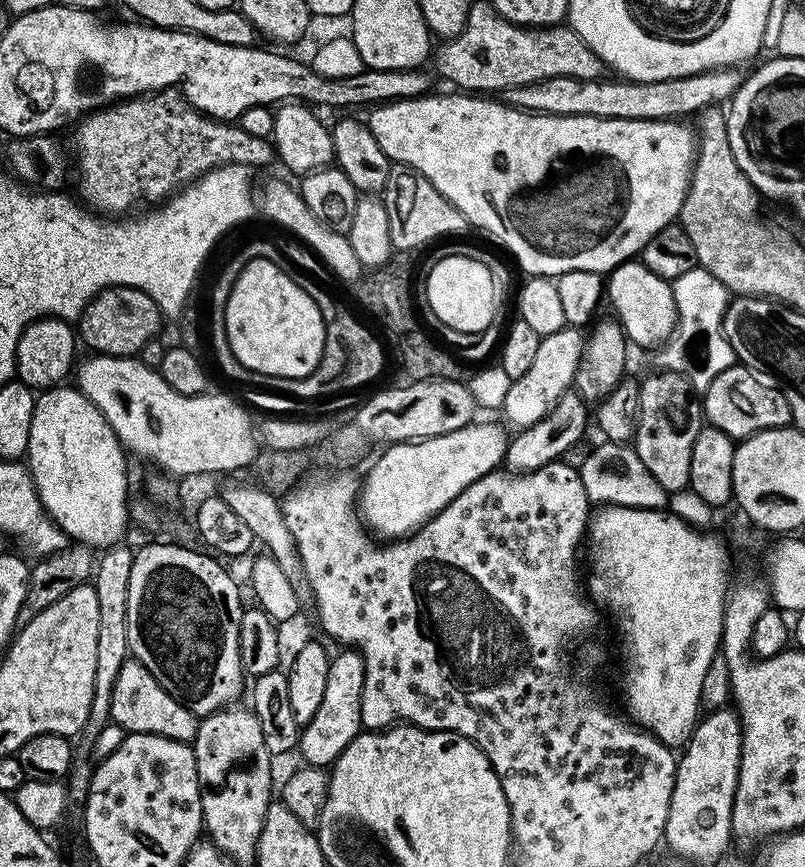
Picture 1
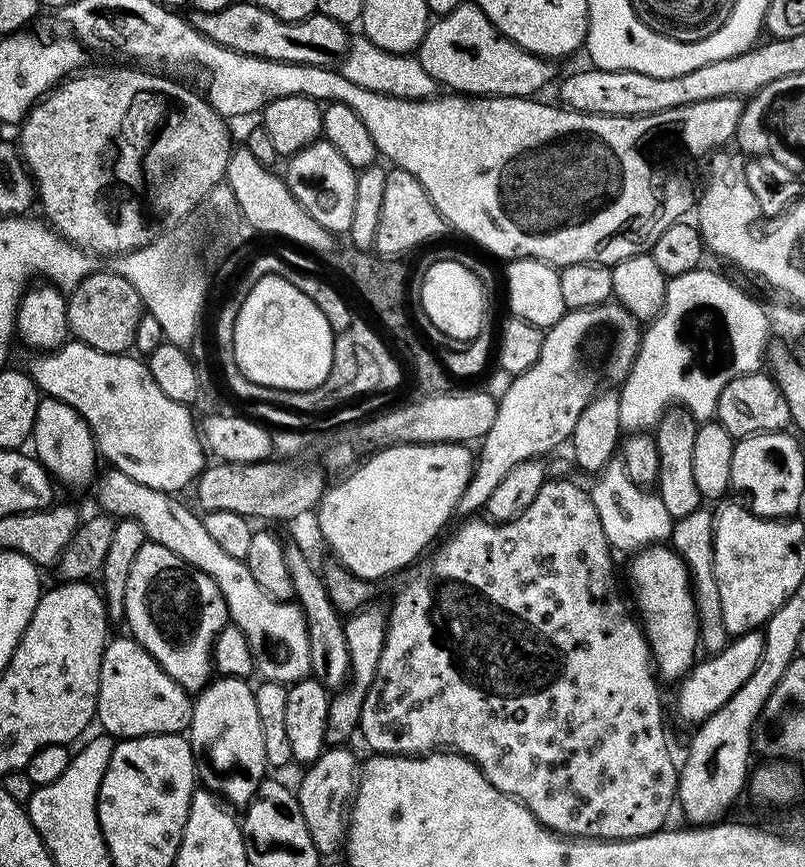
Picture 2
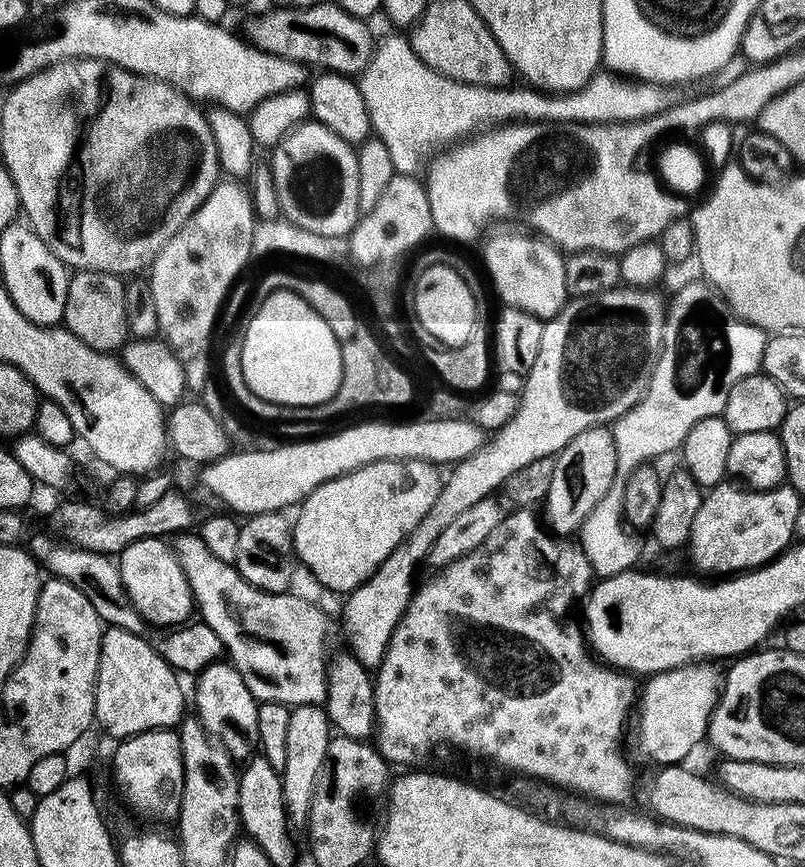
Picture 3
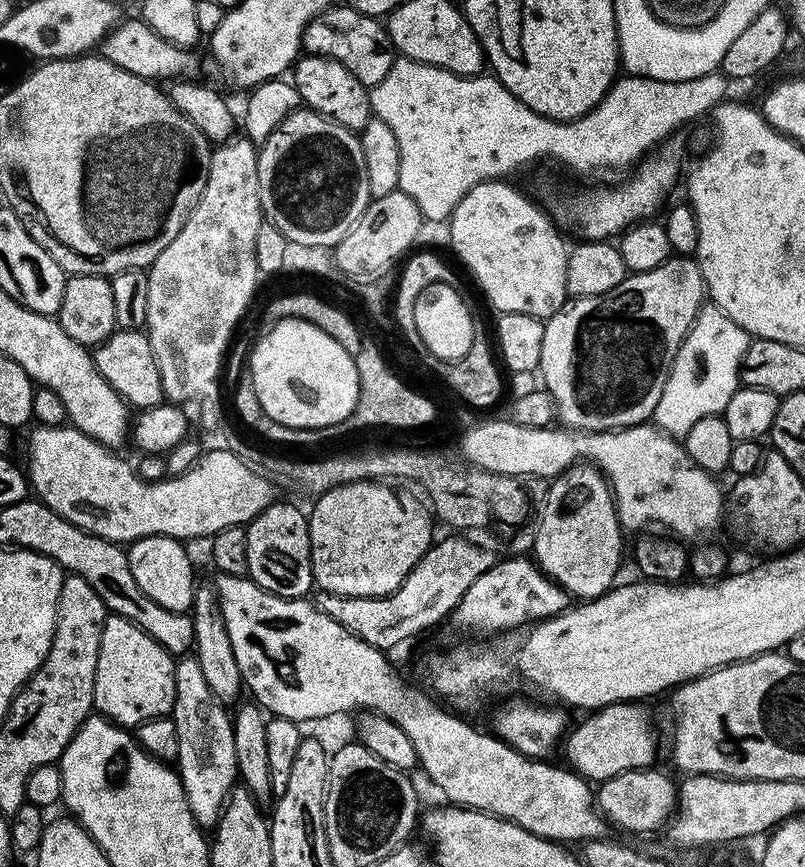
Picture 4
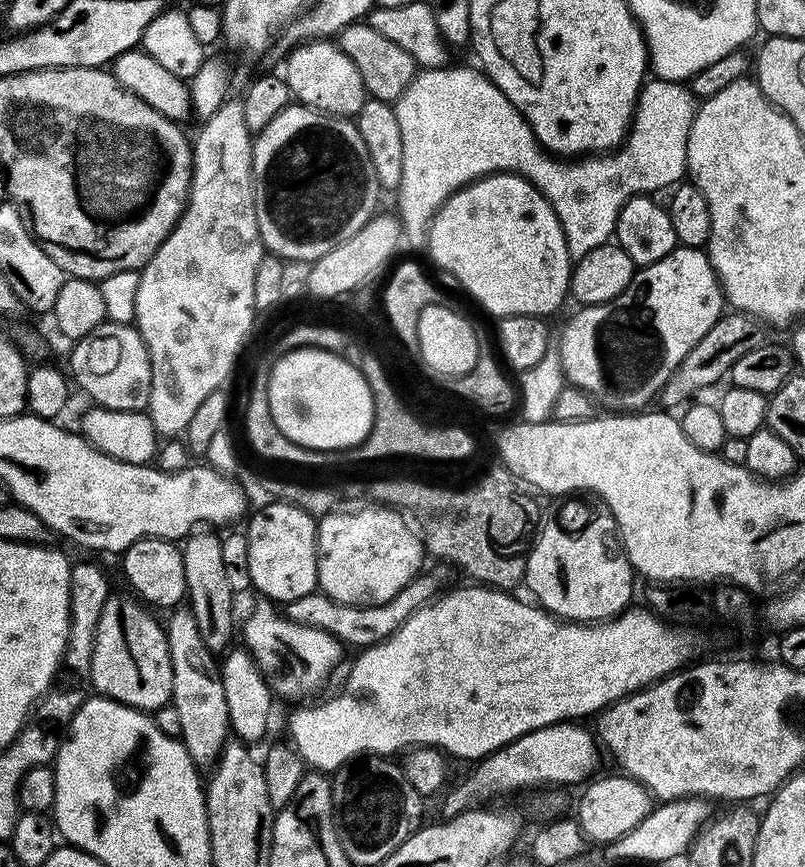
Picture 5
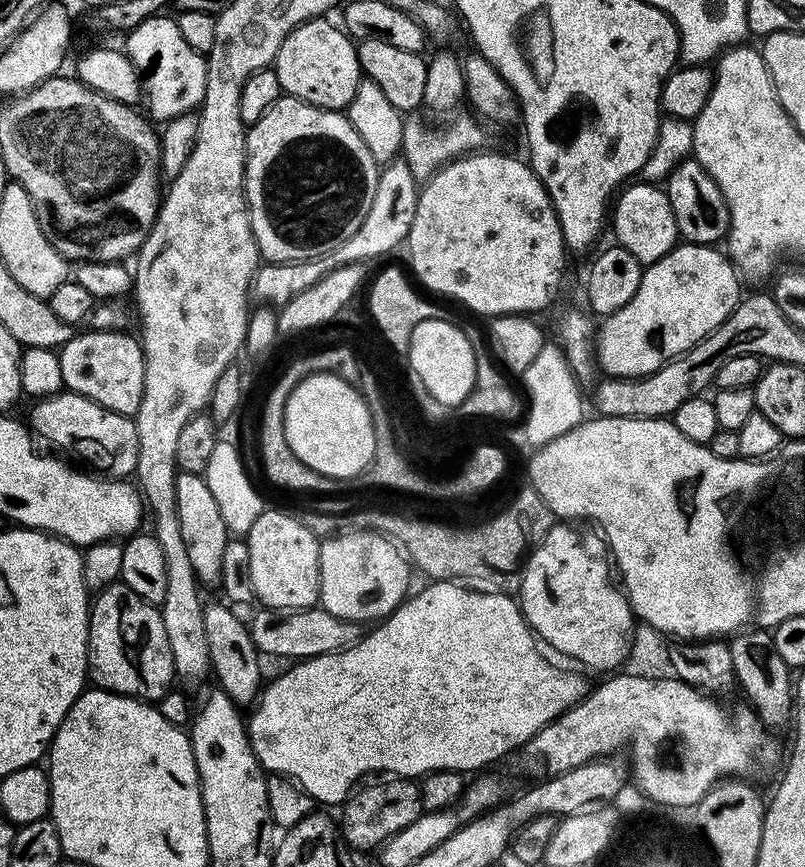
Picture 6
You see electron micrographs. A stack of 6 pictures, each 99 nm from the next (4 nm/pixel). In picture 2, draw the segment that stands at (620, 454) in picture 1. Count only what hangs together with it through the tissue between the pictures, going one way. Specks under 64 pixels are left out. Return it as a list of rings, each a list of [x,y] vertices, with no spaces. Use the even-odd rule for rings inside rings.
[[[619,459],[609,460],[606,467],[595,473],[596,480],[590,487],[590,495],[598,510],[602,530],[613,549],[635,553],[645,546],[656,546],[667,541],[672,534],[674,519],[662,504],[655,491],[635,484]]]

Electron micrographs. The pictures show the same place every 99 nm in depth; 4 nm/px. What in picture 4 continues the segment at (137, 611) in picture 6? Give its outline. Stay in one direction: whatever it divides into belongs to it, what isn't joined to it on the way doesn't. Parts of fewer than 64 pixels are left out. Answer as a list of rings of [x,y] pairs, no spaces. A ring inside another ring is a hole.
[[[109,615],[104,622],[102,642],[98,646],[98,670],[94,674],[94,708],[113,724],[129,730],[147,720],[172,715],[176,660],[150,634],[138,630],[134,622]]]

